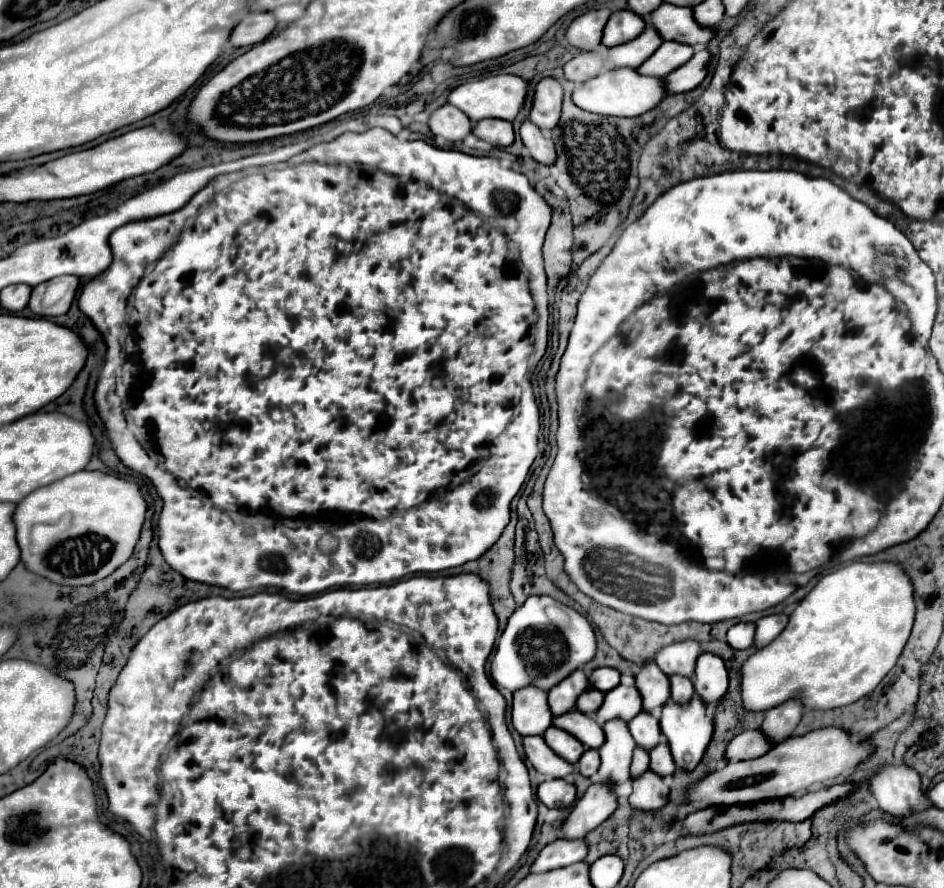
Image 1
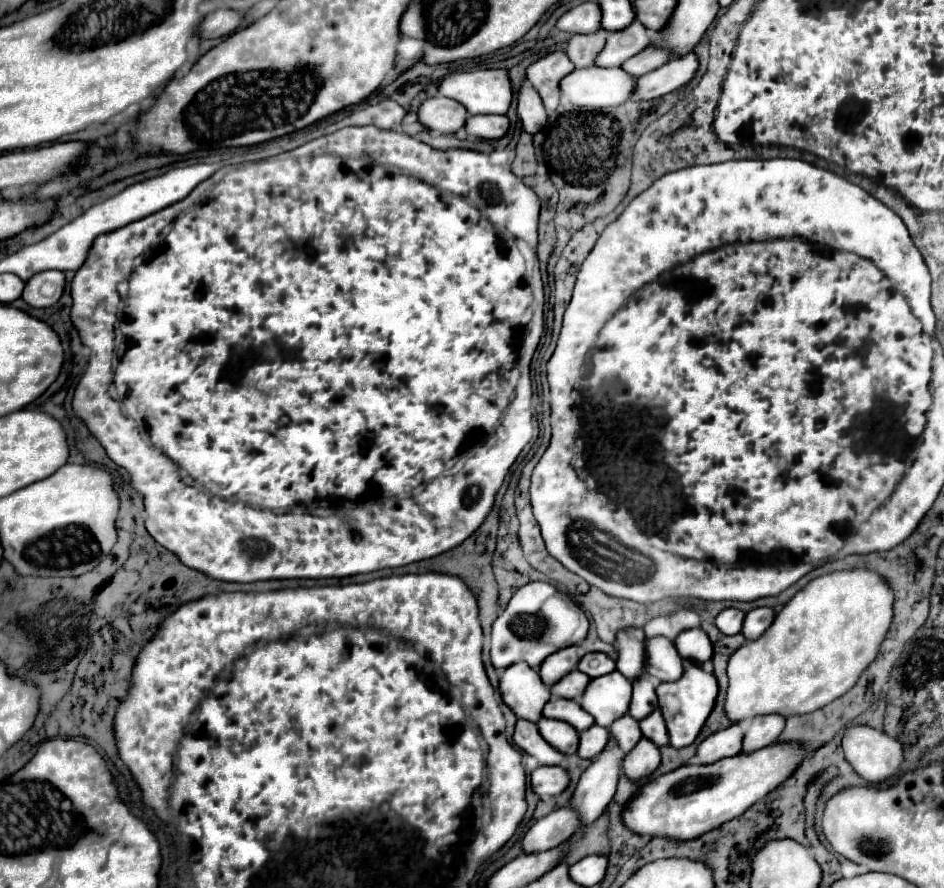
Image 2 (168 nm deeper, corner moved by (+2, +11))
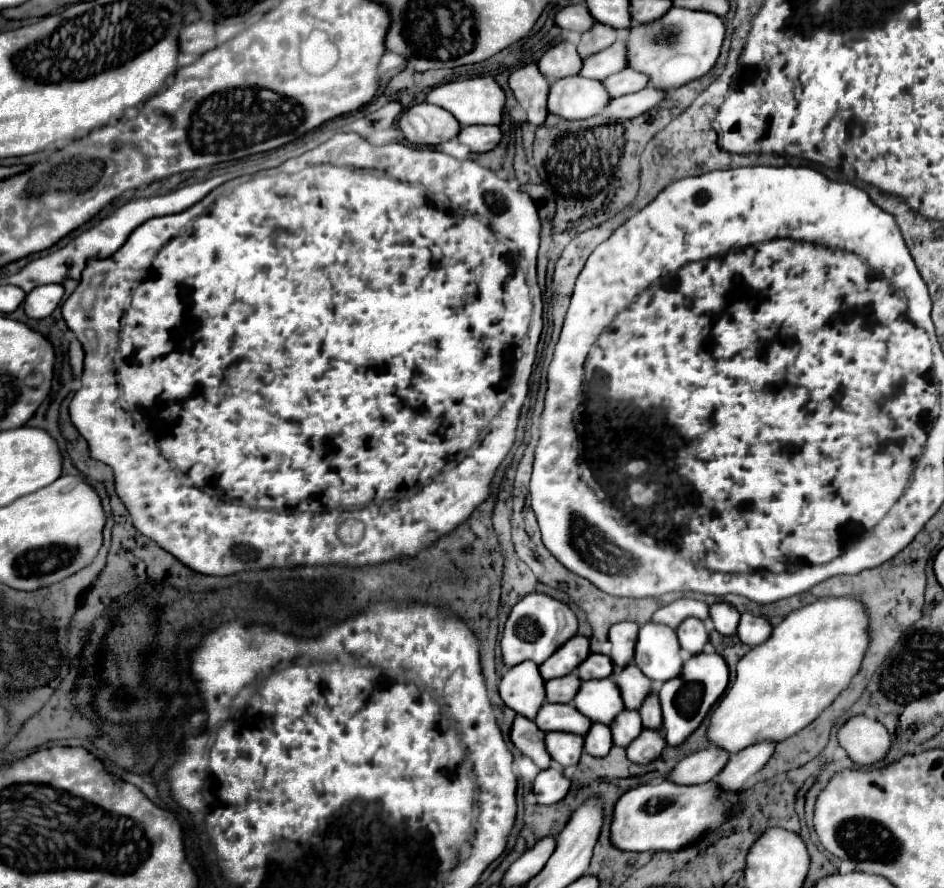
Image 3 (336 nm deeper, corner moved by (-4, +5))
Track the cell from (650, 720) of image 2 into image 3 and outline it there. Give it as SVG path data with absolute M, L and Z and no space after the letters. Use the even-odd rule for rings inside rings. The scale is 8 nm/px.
M657 689L643 703L639 715L643 719L643 727L655 729L655 731L661 731L663 729L663 717L661 717L661 705L659 705L659 697L657 697Z

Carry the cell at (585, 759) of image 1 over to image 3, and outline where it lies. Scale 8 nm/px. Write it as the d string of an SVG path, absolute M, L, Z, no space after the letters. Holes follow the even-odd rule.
M593 723L589 733L585 735L585 753L593 757L605 757L611 747L613 747L611 729L601 723Z

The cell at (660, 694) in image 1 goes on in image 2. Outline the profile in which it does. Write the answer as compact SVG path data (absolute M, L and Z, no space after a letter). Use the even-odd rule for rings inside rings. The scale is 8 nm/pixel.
M627 627L621 629L615 637L615 645L617 645L617 671L623 673L629 681L633 681L635 677L643 675L643 663L645 663L645 645L643 645L645 633L641 629L635 627Z

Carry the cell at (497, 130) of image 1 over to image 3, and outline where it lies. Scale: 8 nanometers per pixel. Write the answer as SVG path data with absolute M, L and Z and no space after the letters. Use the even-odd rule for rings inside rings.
M469 125L459 133L459 143L467 145L473 153L485 153L499 145L501 127L499 125Z

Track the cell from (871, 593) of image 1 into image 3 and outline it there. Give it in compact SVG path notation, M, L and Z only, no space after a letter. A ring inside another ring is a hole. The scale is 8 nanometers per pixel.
M823 597L789 613L763 645L753 647L737 663L737 679L711 713L707 737L713 745L719 745L729 753L737 753L761 739L779 743L795 735L813 723L849 687L851 679L861 669L869 643L869 613L865 603L855 597Z

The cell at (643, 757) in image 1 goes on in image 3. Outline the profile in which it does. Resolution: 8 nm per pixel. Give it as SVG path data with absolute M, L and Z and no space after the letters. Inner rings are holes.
M625 709L621 715L617 715L617 721L613 721L609 725L611 733L613 733L613 743L619 747L629 747L631 741L637 739L637 735L641 735L643 725L641 725L641 717L637 711L629 711Z

